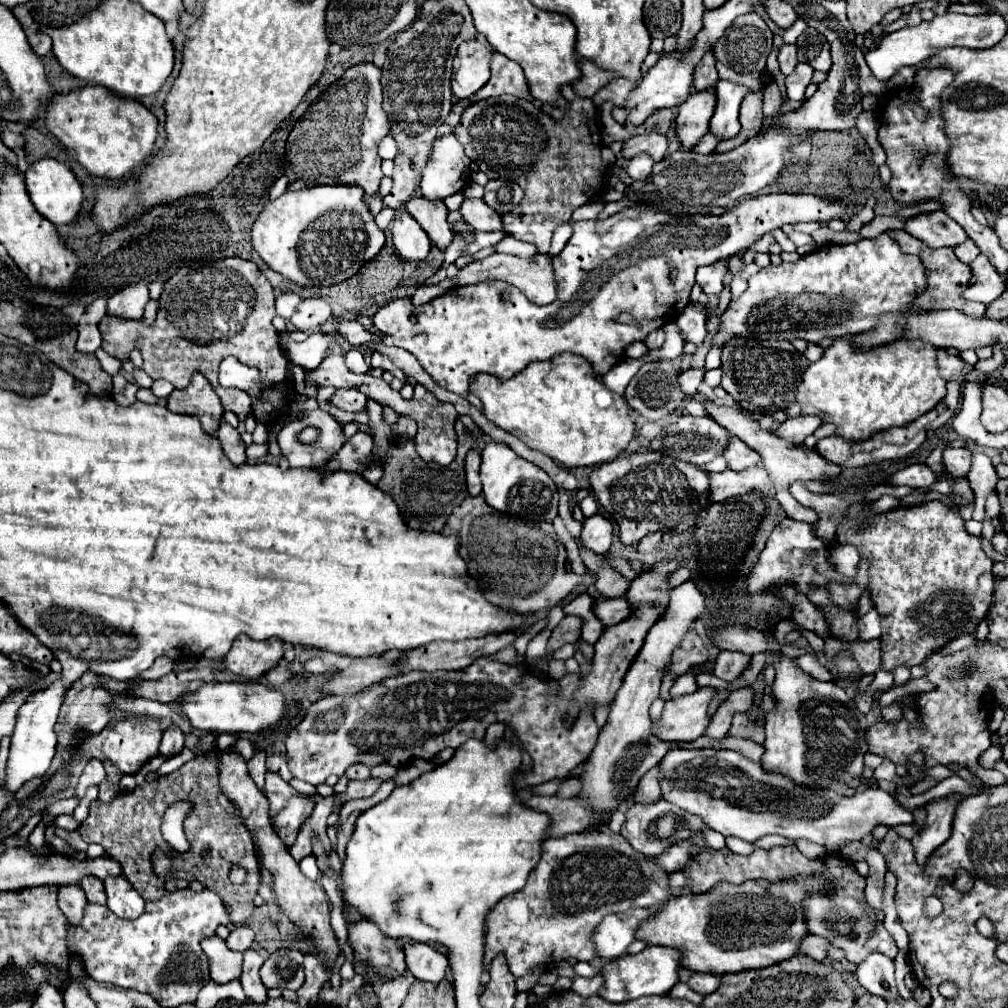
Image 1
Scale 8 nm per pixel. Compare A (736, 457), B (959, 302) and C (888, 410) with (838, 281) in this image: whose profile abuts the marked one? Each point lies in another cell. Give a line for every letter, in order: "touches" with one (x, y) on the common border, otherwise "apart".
A: apart
B: touches (921, 262)
C: touches (835, 339)

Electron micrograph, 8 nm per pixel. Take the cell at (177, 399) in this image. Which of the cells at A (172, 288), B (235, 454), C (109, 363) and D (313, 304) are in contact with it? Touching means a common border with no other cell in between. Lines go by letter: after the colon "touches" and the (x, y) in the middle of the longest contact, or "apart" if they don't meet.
A: touches (209, 382)
B: touches (217, 427)
C: apart
D: apart

